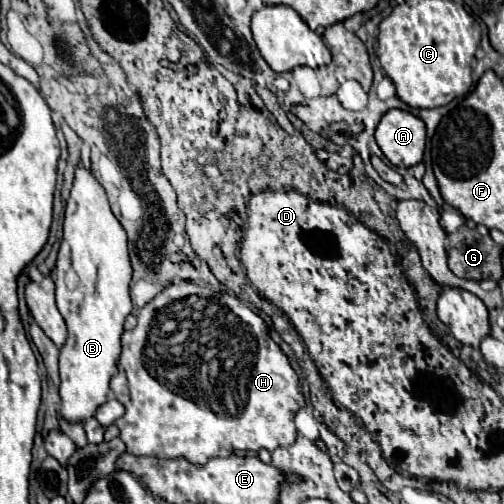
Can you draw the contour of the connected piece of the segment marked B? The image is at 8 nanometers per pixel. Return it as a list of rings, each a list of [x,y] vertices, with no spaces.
[[[82,162],[74,172],[74,184],[66,202],[64,238],[52,278],[56,282],[56,304],[68,326],[68,338],[60,348],[60,418],[84,424],[110,394],[110,378],[122,352],[122,324],[132,312],[128,294],[132,266],[126,232],[110,210],[106,190]]]

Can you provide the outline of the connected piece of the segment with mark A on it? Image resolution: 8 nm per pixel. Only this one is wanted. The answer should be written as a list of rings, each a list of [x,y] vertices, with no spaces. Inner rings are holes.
[[[388,110],[376,128],[376,142],[390,164],[410,168],[422,162],[426,126],[406,110]]]

